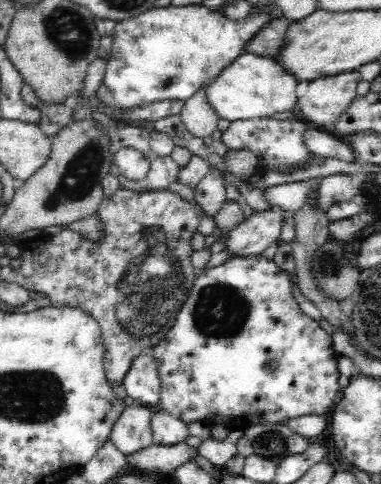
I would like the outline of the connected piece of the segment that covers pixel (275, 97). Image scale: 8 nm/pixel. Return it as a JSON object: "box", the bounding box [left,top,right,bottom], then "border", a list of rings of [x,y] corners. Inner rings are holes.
{"box":[206,53,298,122],"border":[[[243,53],[207,87],[206,99],[220,119],[230,122],[271,118],[275,113],[293,111],[298,101],[295,96],[297,85],[295,77],[284,73],[274,58]]]}

